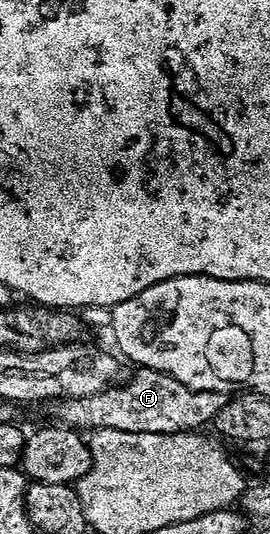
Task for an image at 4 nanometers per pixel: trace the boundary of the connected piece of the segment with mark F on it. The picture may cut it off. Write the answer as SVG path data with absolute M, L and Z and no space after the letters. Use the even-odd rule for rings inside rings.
M137 367L136 373L111 388L104 388L86 398L54 400L47 405L48 412L57 425L77 430L109 428L123 432L195 432L203 424L211 425L218 410L226 406L229 393L218 390L194 390L170 374ZM125 383L125 384L124 384Z

